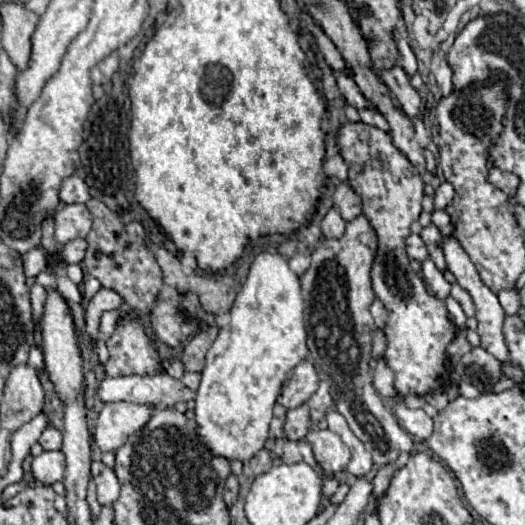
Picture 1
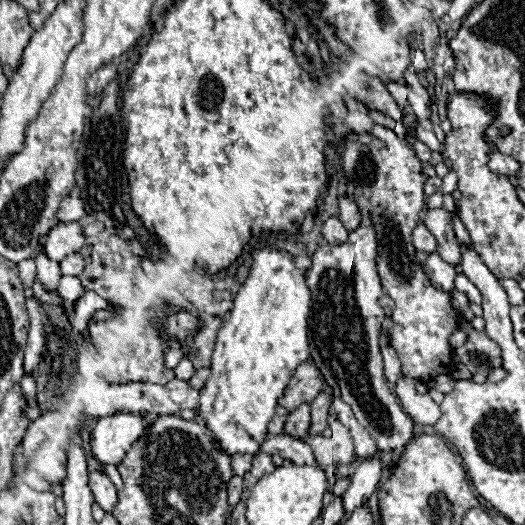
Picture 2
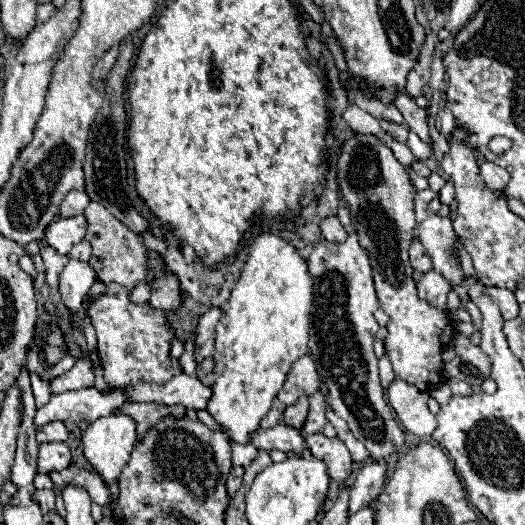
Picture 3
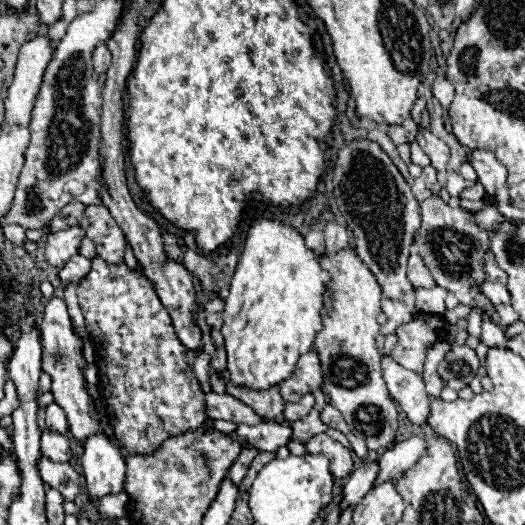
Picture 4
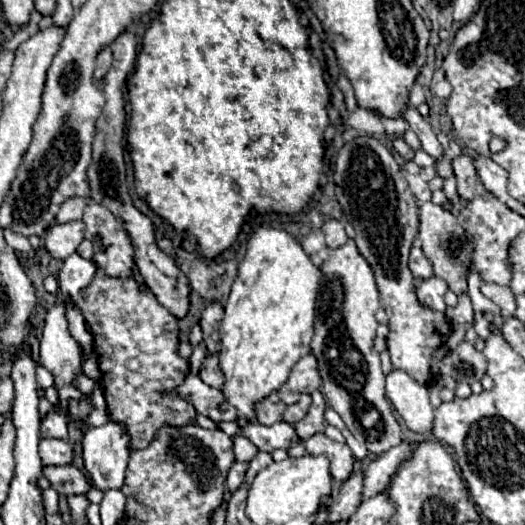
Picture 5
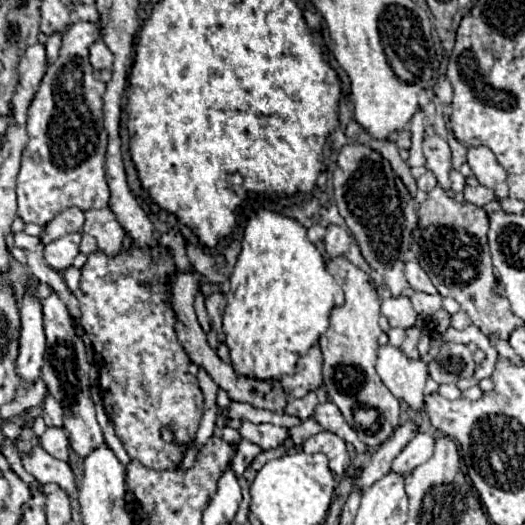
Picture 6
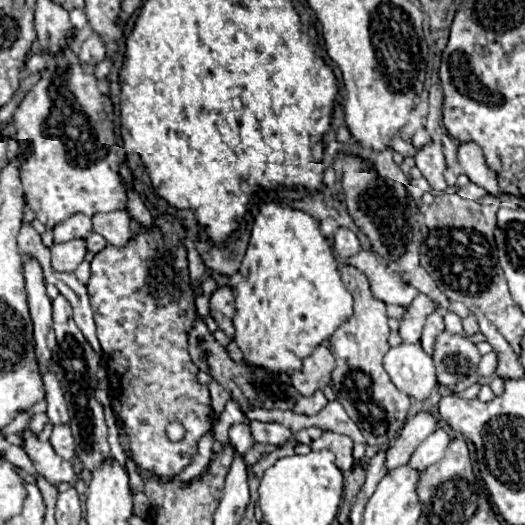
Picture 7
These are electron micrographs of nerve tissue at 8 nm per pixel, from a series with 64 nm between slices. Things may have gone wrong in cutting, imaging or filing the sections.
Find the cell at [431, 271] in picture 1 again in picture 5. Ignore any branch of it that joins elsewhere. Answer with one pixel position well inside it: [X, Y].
[432, 294]

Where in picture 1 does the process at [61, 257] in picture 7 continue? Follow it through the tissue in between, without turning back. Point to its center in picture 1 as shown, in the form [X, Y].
[72, 223]

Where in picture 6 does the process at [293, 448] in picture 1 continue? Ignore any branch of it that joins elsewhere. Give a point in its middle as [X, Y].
[267, 436]

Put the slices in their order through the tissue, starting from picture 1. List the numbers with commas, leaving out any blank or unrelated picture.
1, 2, 3, 5, 4, 6, 7

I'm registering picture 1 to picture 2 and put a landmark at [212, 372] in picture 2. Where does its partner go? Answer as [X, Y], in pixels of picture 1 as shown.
[210, 368]

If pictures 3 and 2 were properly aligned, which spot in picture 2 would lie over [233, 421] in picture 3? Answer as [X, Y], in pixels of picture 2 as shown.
[235, 425]

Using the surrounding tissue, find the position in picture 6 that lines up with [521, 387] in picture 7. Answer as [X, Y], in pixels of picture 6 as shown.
[513, 387]

